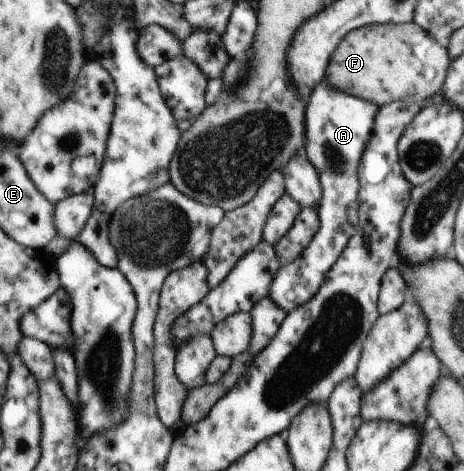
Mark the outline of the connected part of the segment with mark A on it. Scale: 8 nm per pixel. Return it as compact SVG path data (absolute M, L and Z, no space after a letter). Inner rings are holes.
M326 82L318 84L308 100L306 106L306 116L304 116L304 153L307 159L314 165L318 173L320 184L322 187L322 196L319 200L317 213L319 216L319 229L312 237L310 244L302 251L302 254L291 263L282 265L274 277L273 283L270 285L270 297L278 306L281 306L290 312L294 306L304 304L306 300L310 300L310 296L314 296L314 292L318 292L318 288L324 284L326 280L326 272L332 268L332 264L338 260L340 252L346 248L350 236L356 232L356 226L359 223L359 189L361 184L359 181L359 168L361 167L361 158L366 150L367 144L373 135L375 116L378 114L379 108L373 102L366 102L360 98L354 98L350 94L338 92L334 88L330 88Z

